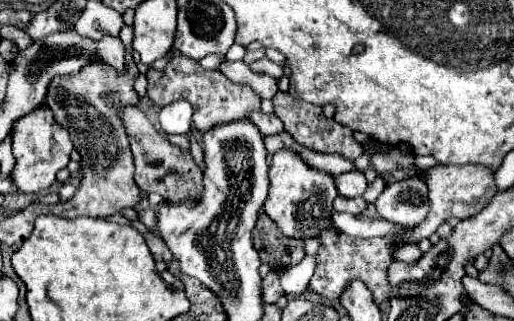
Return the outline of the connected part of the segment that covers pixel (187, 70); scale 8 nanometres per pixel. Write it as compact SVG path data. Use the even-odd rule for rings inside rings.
M174 55L162 71L150 69L146 77L148 77L148 97L156 105L164 107L178 99L190 101L190 105L194 107L192 128L198 131L206 131L218 123L244 119L246 111L260 109L260 97L252 91L252 87L230 83L220 71L206 71L198 65L198 61L194 59L190 61L184 55Z

